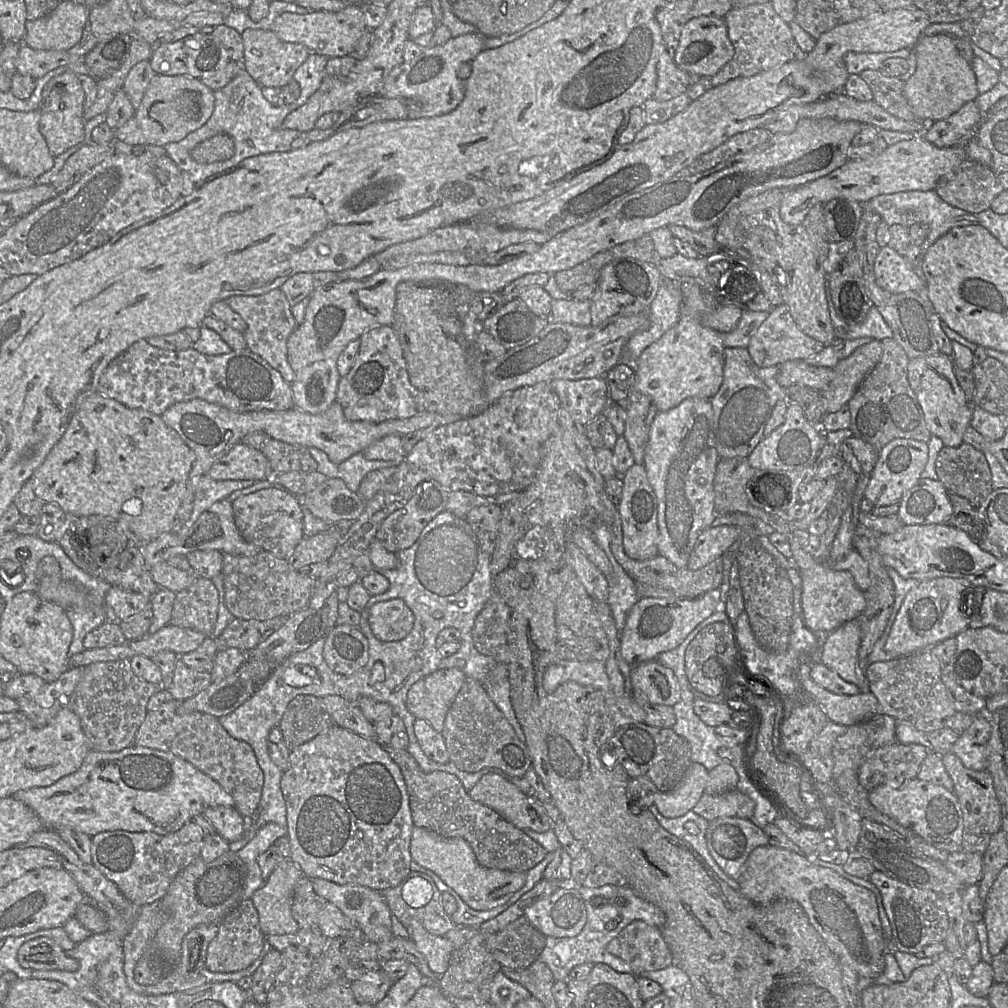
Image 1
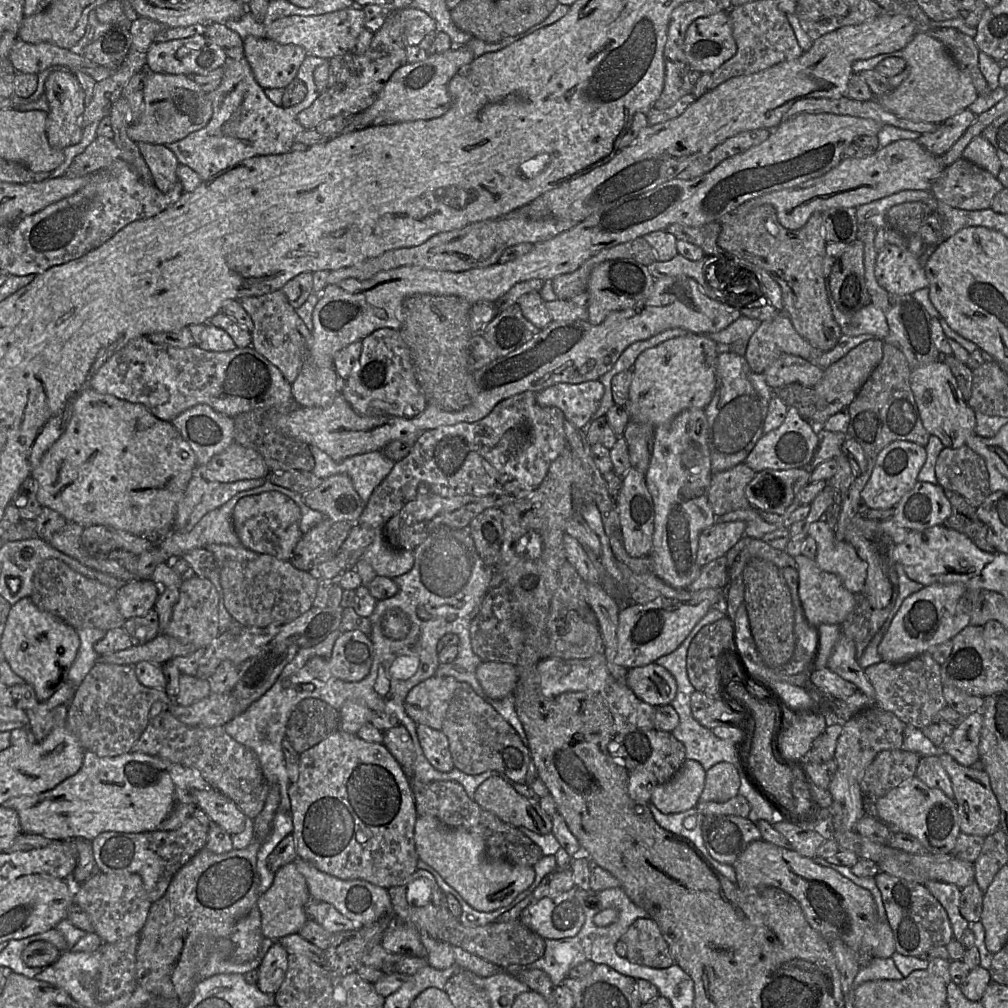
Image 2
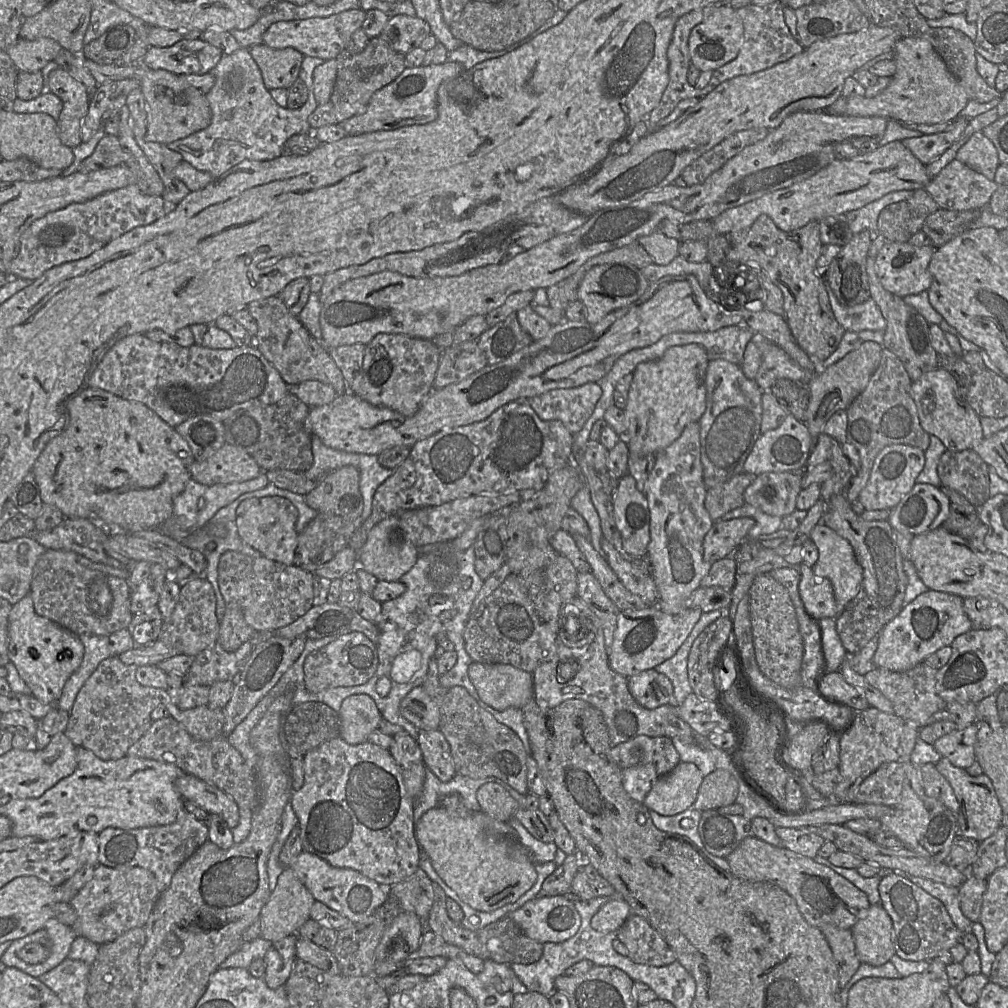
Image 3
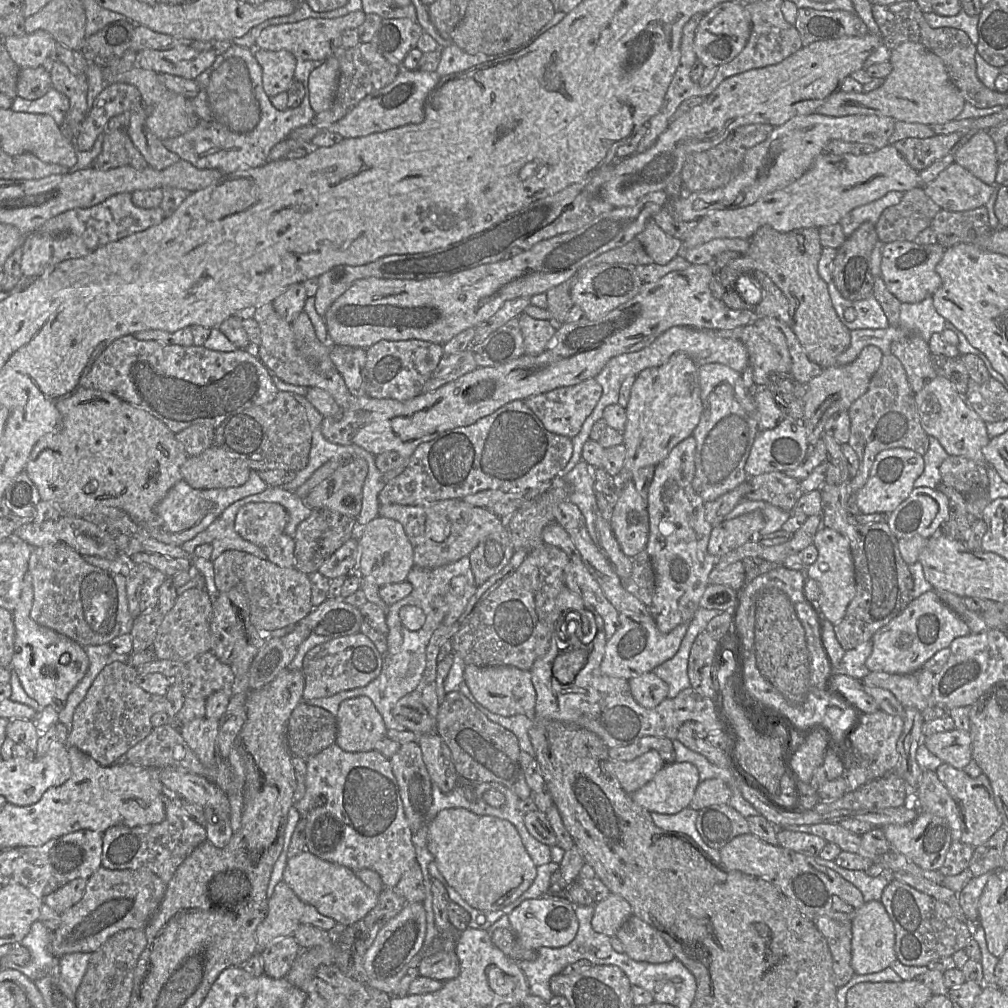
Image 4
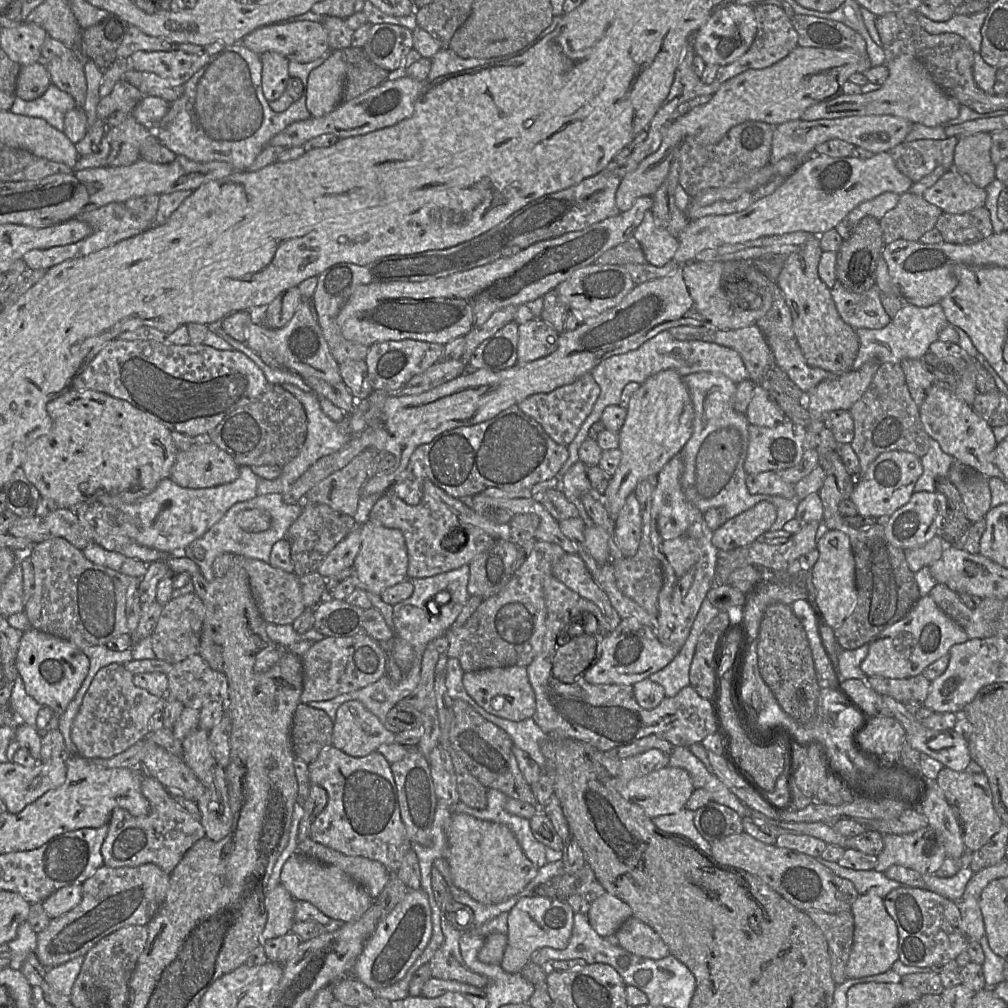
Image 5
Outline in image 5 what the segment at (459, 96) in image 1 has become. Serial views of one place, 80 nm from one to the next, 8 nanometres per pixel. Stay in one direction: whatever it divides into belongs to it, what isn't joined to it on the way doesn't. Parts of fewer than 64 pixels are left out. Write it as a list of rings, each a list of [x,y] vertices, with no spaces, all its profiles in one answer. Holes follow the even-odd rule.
[[[398,72],[379,86],[372,88],[357,98],[341,102],[332,112],[321,117],[310,117],[287,126],[271,138],[267,145],[282,146],[286,149],[305,146],[309,140],[322,134],[333,134],[338,139],[364,135],[378,129],[393,126],[412,116],[414,104],[419,97],[424,82],[419,82]]]

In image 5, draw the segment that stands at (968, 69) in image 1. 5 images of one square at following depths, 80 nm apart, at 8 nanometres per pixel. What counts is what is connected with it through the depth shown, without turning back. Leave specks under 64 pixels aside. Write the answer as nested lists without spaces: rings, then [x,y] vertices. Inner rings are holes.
[[[902,54],[888,64],[888,78],[877,89],[867,93],[845,94],[814,104],[807,108],[801,119],[835,119],[847,116],[893,115],[928,127],[935,127],[958,117],[960,103],[946,94],[933,80],[925,64],[911,54]]]

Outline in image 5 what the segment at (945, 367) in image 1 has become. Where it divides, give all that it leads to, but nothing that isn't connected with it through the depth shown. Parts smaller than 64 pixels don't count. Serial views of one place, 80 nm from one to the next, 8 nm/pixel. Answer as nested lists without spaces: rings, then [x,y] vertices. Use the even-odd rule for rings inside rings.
[[[935,383],[918,409],[925,431],[939,443],[942,451],[986,478],[1003,479],[1002,472],[992,463],[992,453],[997,445],[992,427],[971,406],[960,400],[952,387]]]

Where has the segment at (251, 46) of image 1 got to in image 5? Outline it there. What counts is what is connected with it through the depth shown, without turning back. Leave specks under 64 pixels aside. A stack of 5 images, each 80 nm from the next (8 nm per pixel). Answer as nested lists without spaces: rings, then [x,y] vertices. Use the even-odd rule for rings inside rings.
[[[265,52],[260,56],[262,63],[262,90],[263,94],[268,102],[279,99],[281,95],[286,91],[289,76],[289,60],[277,52]]]

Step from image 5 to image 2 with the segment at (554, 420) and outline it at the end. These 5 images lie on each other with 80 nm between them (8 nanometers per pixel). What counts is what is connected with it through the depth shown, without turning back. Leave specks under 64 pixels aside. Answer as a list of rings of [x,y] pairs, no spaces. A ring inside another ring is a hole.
[[[590,380],[579,384],[557,383],[536,393],[536,401],[542,407],[561,409],[565,419],[581,429],[599,408],[603,394],[604,386],[599,380]]]

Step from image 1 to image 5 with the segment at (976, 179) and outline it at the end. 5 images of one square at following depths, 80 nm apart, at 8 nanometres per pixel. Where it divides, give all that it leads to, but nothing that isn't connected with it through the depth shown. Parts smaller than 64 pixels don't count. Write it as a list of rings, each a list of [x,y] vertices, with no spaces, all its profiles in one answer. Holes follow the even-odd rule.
[[[955,168],[946,171],[922,195],[927,202],[951,214],[963,214],[983,207],[987,199],[985,189],[973,184]]]

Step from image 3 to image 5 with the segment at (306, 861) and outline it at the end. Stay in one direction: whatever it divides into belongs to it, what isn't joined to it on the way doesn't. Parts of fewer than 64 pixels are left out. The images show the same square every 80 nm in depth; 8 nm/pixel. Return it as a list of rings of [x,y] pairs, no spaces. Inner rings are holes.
[[[293,854],[285,862],[280,881],[295,900],[307,901],[327,917],[344,923],[358,920],[374,902],[362,885],[338,867],[322,864],[298,854]]]

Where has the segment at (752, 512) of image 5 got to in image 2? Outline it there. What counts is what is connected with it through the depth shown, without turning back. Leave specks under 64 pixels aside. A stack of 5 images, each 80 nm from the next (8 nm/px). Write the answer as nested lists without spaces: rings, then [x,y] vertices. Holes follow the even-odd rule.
[[[743,521],[715,523],[699,535],[697,564],[704,567],[713,560],[726,556],[728,551],[745,535]]]

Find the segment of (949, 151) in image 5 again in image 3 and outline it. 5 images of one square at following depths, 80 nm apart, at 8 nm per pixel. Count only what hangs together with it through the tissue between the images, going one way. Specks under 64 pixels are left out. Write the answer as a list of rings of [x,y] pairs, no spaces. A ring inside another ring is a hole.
[[[960,116],[953,121],[951,128],[947,131],[932,135],[923,134],[920,137],[904,139],[901,142],[922,164],[928,165],[939,158],[960,138],[969,120]]]

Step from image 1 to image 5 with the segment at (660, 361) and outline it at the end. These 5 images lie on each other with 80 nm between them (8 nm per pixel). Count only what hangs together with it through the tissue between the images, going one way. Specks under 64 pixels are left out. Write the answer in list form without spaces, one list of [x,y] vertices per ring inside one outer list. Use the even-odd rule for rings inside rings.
[[[673,369],[660,371],[640,384],[631,396],[626,411],[624,424],[618,432],[618,448],[622,458],[605,493],[600,497],[613,521],[638,483],[657,475],[671,458],[681,452],[693,432],[692,397],[683,377]]]

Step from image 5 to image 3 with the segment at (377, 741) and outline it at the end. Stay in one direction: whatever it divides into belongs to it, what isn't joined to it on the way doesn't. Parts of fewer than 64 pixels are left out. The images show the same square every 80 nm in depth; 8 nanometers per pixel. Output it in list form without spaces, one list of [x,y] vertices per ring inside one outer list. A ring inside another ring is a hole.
[[[368,695],[349,696],[342,701],[339,710],[339,737],[350,745],[367,742],[381,720],[378,708]]]

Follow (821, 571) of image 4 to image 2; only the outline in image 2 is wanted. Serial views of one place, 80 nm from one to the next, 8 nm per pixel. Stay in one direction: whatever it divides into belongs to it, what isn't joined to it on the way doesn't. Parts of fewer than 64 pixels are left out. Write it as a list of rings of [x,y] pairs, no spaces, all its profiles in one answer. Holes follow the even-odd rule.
[[[824,519],[812,523],[808,535],[816,541],[818,567],[837,575],[849,592],[859,593],[867,577],[867,564],[854,547],[845,540],[837,540]]]

